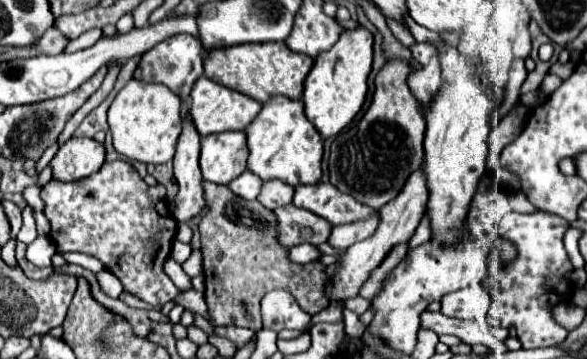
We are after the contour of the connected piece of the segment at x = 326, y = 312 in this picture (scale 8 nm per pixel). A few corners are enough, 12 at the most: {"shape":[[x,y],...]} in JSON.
{"shape":[[328,306],[312,316],[312,324],[318,322],[344,322],[344,306]]}

